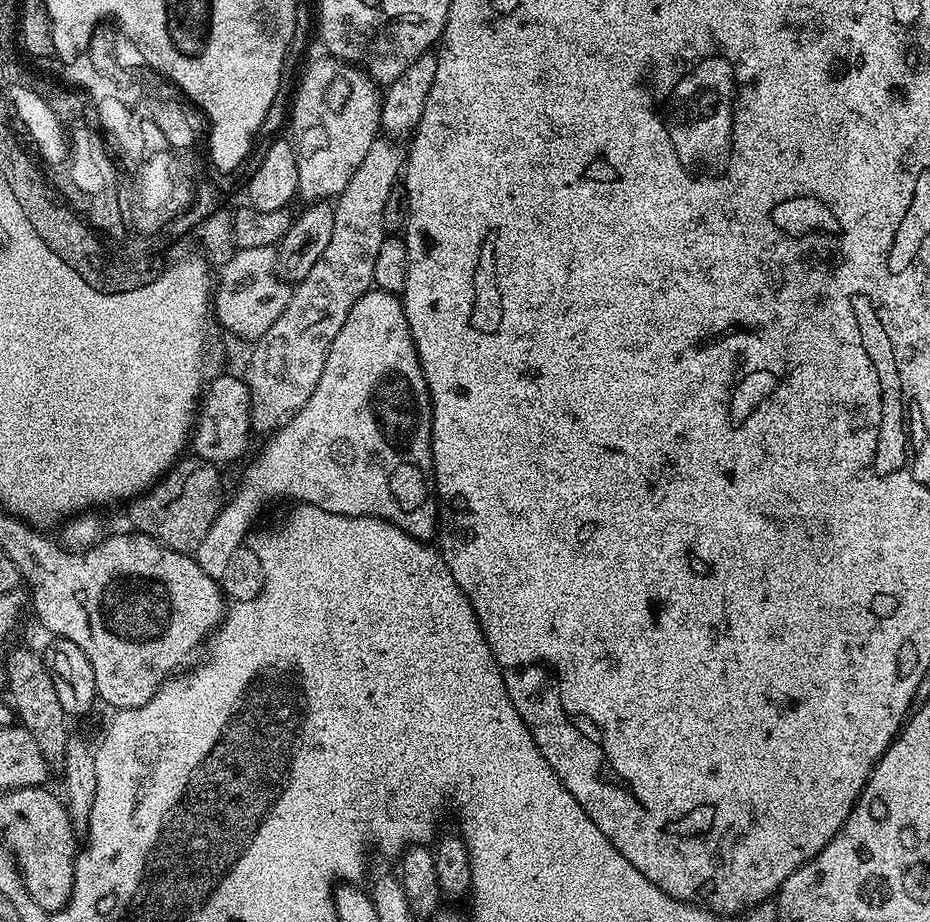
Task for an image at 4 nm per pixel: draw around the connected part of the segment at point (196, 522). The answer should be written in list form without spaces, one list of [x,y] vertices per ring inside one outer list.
[[[181,458],[171,470],[160,477],[143,496],[137,496],[127,505],[128,520],[133,529],[152,536],[175,552],[194,554],[206,530],[214,522],[222,507],[220,500],[221,469],[208,460]]]

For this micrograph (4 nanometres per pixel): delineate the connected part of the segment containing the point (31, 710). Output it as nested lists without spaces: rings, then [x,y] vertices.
[[[16,648],[4,661],[7,670],[8,696],[14,709],[17,719],[24,727],[34,742],[38,745],[50,768],[60,768],[64,765],[66,744],[70,735],[67,728],[68,717],[62,710],[62,702],[55,693],[54,682],[50,679],[49,670],[43,660],[41,653],[37,654],[28,648]]]

